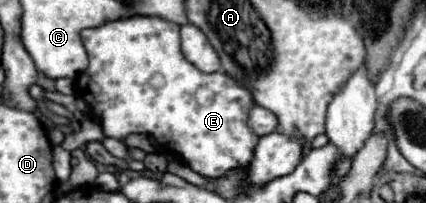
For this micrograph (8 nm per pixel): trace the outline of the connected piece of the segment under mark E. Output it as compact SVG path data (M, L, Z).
M128 17L128 19L118 19L118 21L110 21L102 27L94 27L94 29L84 29L82 31L82 43L88 51L88 57L90 57L90 67L88 67L88 83L86 83L86 97L82 95L82 99L88 103L94 119L102 125L102 131L106 137L114 137L118 141L124 141L130 133L140 133L140 135L148 135L152 137L158 147L162 149L168 149L172 151L174 155L178 155L192 171L196 171L198 175L202 177L210 177L210 179L218 179L218 177L224 177L228 171L232 169L244 169L250 165L250 161L254 159L254 149L258 145L258 135L248 127L248 115L250 115L250 109L254 107L254 99L252 99L252 93L250 89L246 89L244 85L238 85L238 81L234 81L228 73L202 73L200 69L196 69L184 55L182 55L182 49L180 49L180 27L166 21L166 19L160 19L160 17Z

